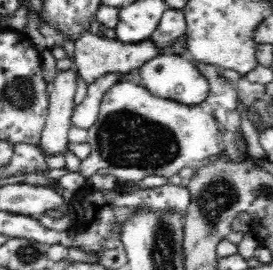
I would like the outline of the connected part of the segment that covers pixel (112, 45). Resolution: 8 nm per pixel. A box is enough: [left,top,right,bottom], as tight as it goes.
[74,32,185,85]

